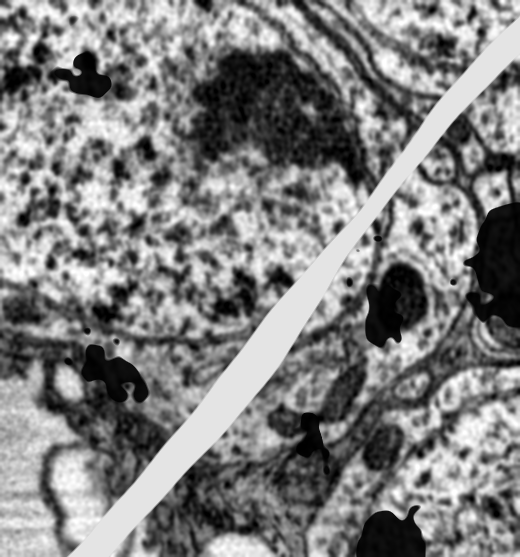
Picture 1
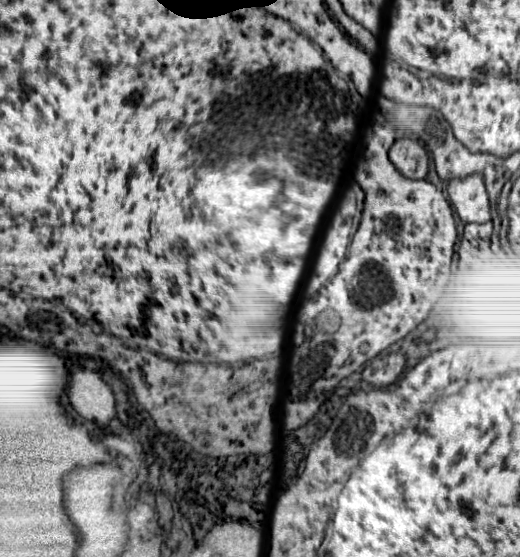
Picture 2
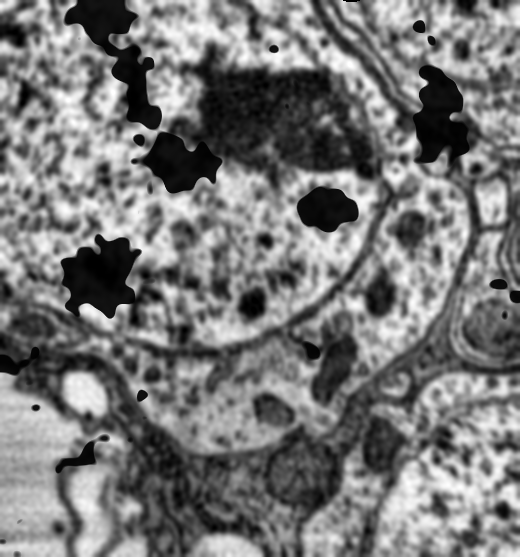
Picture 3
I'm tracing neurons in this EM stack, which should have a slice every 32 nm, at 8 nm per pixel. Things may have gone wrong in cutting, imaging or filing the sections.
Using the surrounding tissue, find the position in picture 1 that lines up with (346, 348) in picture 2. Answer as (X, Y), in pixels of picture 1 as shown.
(380, 364)

